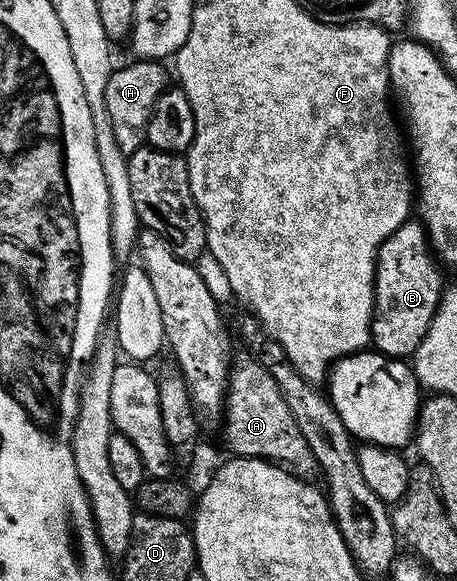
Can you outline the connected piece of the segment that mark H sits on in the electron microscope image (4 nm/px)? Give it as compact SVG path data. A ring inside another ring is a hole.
M141 58L133 62L135 64L126 64L123 68L122 65L115 67L113 74L108 78L108 90L104 90L104 106L108 110L116 146L120 146L120 150L127 154L143 147L152 110L168 87L165 63Z

